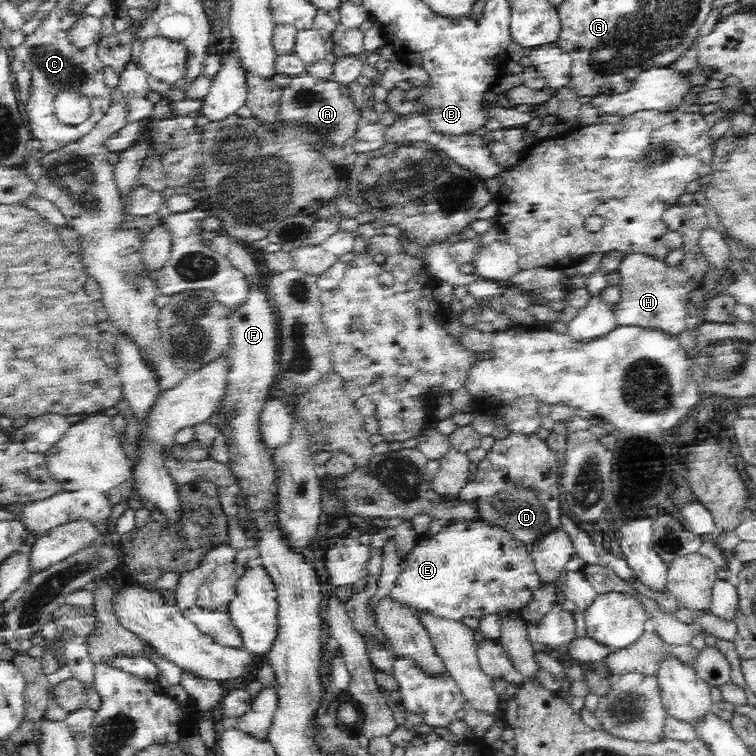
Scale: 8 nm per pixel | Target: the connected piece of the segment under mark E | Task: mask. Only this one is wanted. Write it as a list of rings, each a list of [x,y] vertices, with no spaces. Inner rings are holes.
[[[461,519],[460,521],[453,521],[453,523],[450,523],[435,535],[423,535],[420,537],[418,546],[404,559],[404,570],[402,570],[402,574],[400,574],[400,577],[396,580],[395,588],[390,592],[389,598],[395,602],[395,604],[402,605],[403,608],[408,608],[413,615],[417,617],[419,617],[420,614],[432,614],[432,616],[436,616],[437,618],[461,622],[466,617],[480,619],[484,614],[498,615],[505,611],[520,612],[520,610],[532,600],[534,592],[541,584],[531,553],[524,546],[521,546],[520,543],[516,543],[516,540],[512,540],[512,533],[498,526],[489,525],[484,521],[466,521],[465,519]]]

